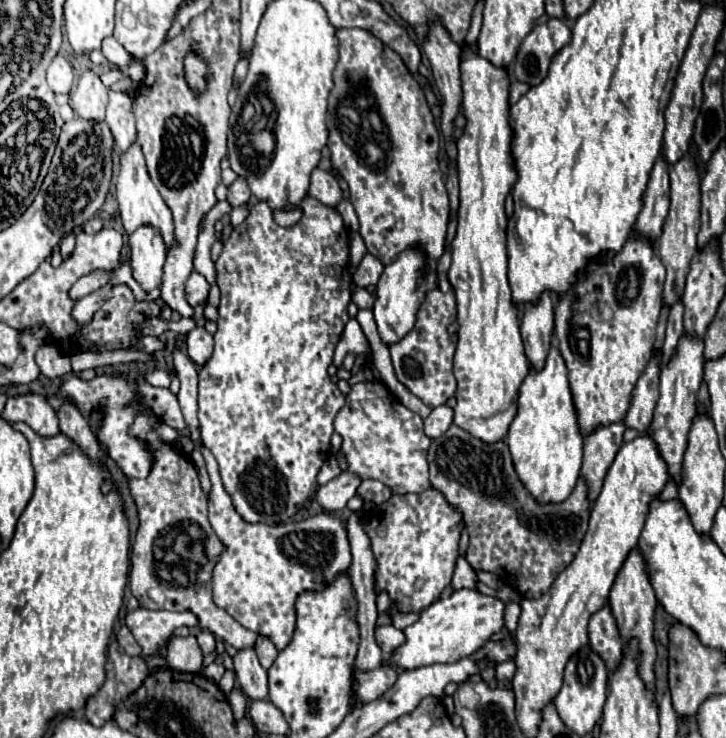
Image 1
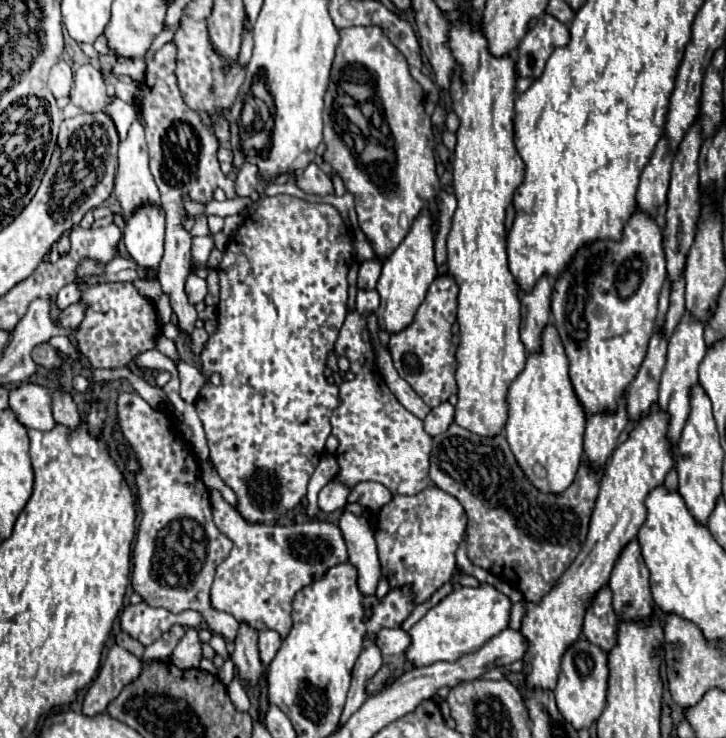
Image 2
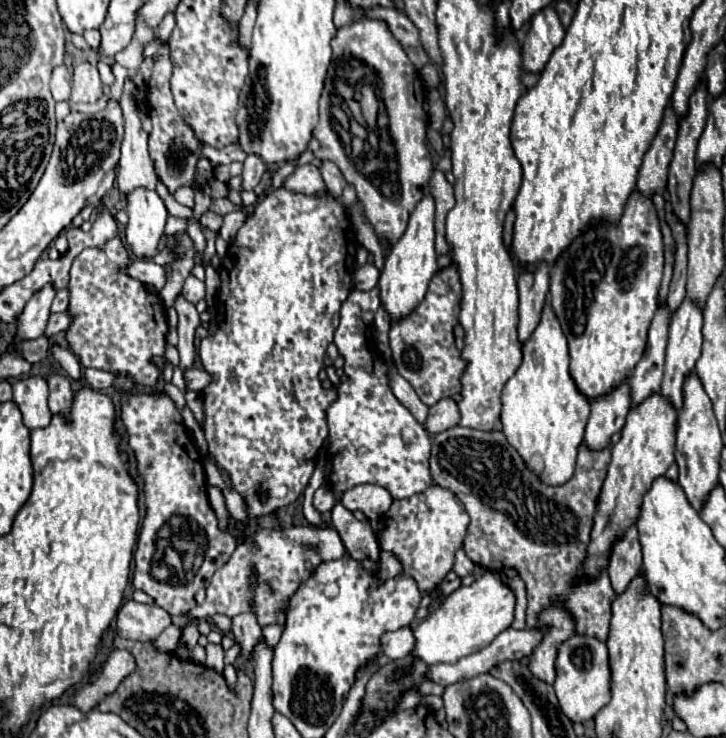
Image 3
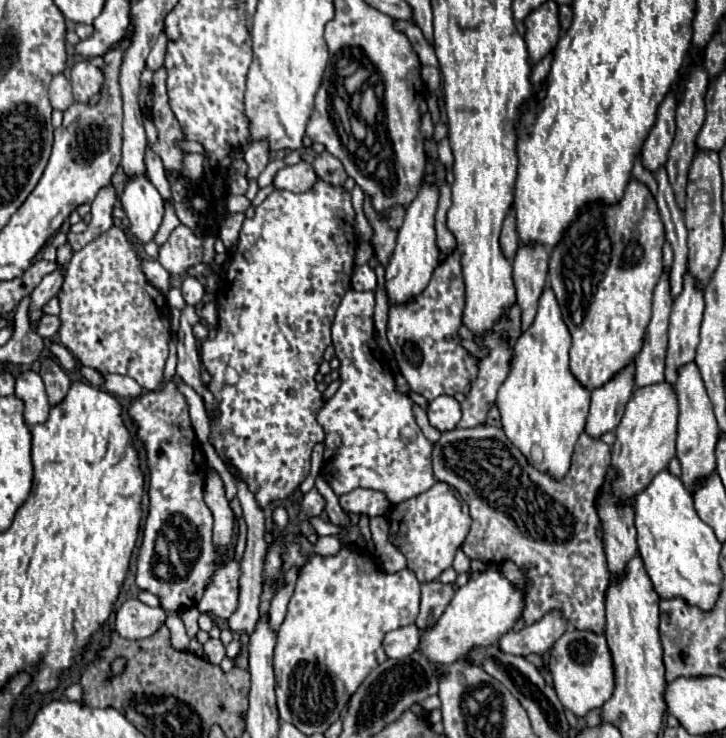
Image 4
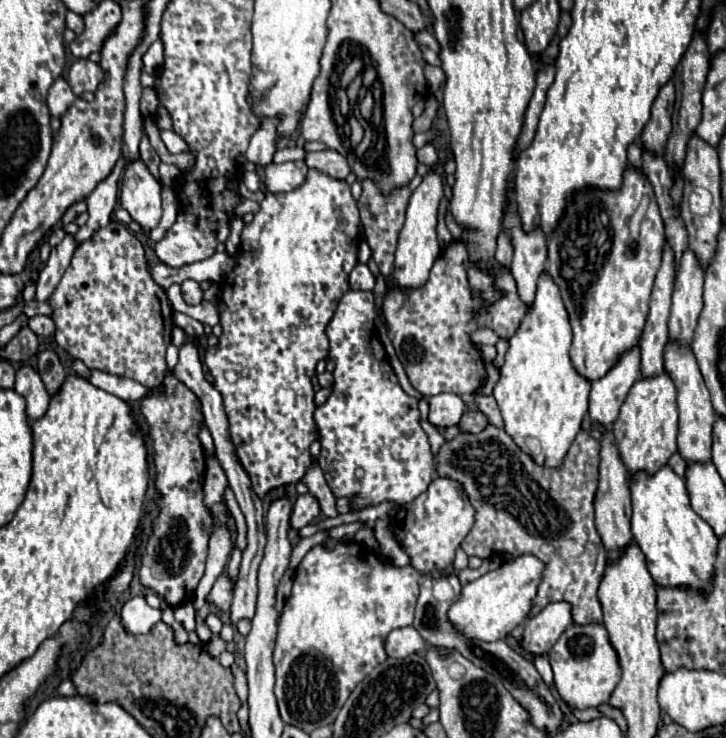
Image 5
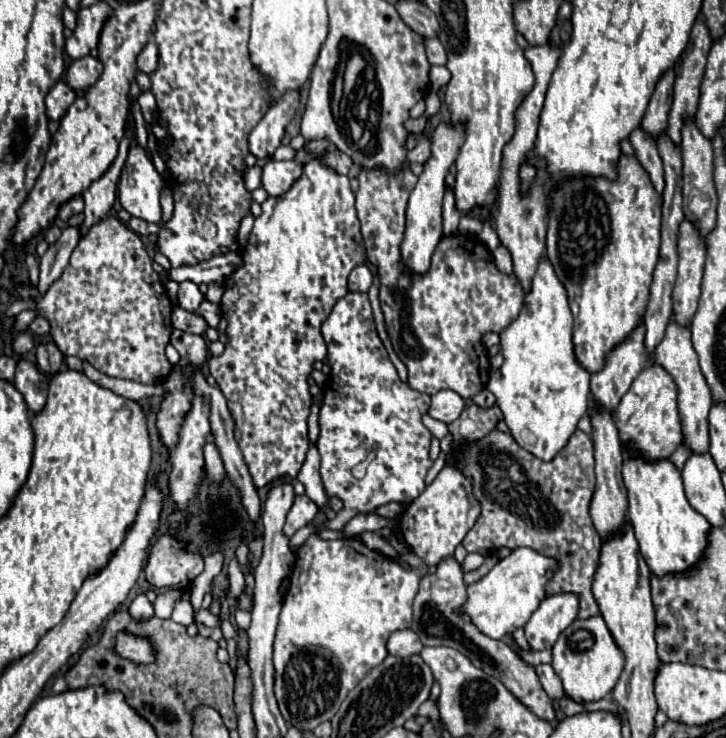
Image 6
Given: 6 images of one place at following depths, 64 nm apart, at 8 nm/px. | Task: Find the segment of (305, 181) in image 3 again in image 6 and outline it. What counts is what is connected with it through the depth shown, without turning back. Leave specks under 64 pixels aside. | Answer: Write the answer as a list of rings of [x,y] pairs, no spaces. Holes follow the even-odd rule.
[[[268,160],[264,170],[262,170],[262,186],[270,196],[280,196],[292,188],[292,184],[300,178],[304,164],[296,160],[286,160],[286,162],[276,162]]]

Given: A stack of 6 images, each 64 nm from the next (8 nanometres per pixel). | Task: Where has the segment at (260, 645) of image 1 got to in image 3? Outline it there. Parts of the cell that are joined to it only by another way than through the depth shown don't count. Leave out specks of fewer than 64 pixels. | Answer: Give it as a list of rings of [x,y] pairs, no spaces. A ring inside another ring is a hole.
[[[278,624],[264,626],[262,636],[264,636],[264,642],[268,644],[268,648],[276,648],[276,644],[280,642],[280,636],[282,636],[282,628]]]

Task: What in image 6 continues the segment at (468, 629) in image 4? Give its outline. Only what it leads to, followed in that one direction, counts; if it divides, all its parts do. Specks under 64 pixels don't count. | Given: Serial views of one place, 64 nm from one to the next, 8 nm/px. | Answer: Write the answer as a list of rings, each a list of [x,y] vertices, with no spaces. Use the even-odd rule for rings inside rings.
[[[516,548],[484,578],[468,586],[468,598],[456,612],[466,614],[484,636],[500,640],[502,636],[512,634],[516,628],[522,628],[528,622],[532,612],[540,606],[540,600],[544,598],[544,584],[554,570],[556,560],[546,558],[530,548]]]

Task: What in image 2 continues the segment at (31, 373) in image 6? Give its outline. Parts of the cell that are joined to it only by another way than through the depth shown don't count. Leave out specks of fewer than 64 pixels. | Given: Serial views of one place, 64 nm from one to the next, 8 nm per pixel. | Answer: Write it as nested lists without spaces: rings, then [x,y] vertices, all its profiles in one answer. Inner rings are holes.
[[[24,384],[12,390],[8,408],[26,428],[52,430],[56,426],[56,420],[52,416],[52,398],[44,386]]]

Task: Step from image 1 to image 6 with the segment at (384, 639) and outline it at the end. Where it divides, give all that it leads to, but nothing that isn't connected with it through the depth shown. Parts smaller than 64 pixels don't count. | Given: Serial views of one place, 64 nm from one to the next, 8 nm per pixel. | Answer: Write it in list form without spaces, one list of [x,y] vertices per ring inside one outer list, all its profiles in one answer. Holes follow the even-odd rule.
[[[410,628],[406,630],[396,630],[390,638],[388,638],[388,652],[392,656],[398,658],[408,658],[412,654],[420,654],[422,652],[422,642],[416,636],[416,632],[412,632]]]

